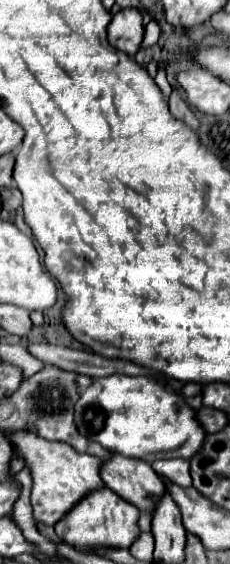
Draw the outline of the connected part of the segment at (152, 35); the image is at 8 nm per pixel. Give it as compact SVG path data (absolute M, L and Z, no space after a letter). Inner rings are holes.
M152 19L152 23L146 27L146 35L144 35L144 43L146 45L152 45L156 43L160 37L160 23L156 19Z

